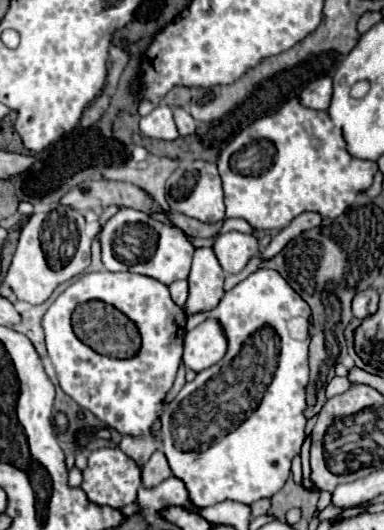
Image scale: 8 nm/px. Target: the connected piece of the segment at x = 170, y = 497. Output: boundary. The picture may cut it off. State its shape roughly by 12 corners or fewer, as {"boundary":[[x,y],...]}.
{"boundary":[[171,476],[151,490],[139,488],[143,514],[167,506],[193,508],[185,482]]}

